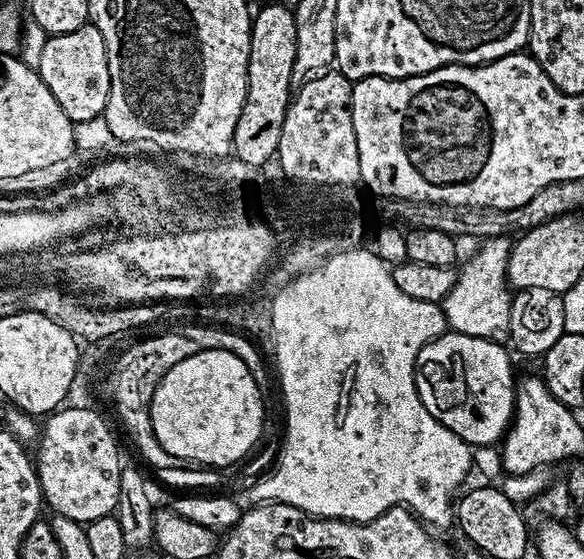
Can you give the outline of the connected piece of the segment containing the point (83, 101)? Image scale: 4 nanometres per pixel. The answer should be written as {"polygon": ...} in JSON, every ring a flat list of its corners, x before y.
{"polygon":[[90,23,78,27,78,31,54,33,47,38,38,68,41,79,46,83,50,95,58,99,58,107,74,123,94,119,103,114,110,99,110,67,106,43,102,31]]}

